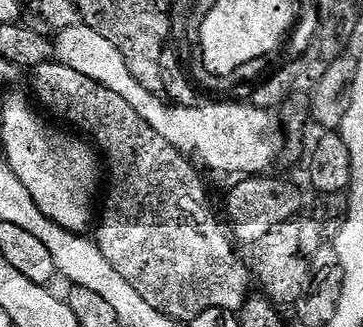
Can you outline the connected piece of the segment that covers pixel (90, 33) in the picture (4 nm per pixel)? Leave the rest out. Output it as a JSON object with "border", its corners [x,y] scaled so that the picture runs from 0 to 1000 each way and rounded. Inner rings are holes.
{"border":[[[223,76],[204,89],[182,89],[168,107],[152,110],[149,180],[157,196],[165,190],[176,202],[168,208],[185,211],[196,226],[248,235],[248,248],[270,248],[281,260],[292,260],[292,272],[314,272],[314,284],[325,284],[325,297],[336,297],[336,309],[358,309],[358,333],[369,333],[380,346],[380,358],[391,358],[391,370],[402,370],[402,382],[413,382],[413,394],[424,394],[424,407],[457,419],[457,431],[468,431],[468,443],[479,443],[510,474],[537,480],[543,489],[551,483],[584,523],[620,523],[628,535],[650,535],[639,541],[694,541],[708,529],[736,526],[727,520],[758,492],[760,471],[777,462],[777,443],[771,456],[777,388],[758,361],[749,367],[755,352],[747,336],[705,330],[680,312],[672,312],[675,318],[573,315],[565,327],[559,321],[537,327],[477,321],[441,291],[419,291],[402,272],[391,272],[391,260],[380,260],[380,248],[369,248],[369,223],[358,223],[336,162],[325,162],[325,150],[314,150],[311,131],[292,125],[292,113],[281,113],[281,101],[270,101],[259,89]]]}

